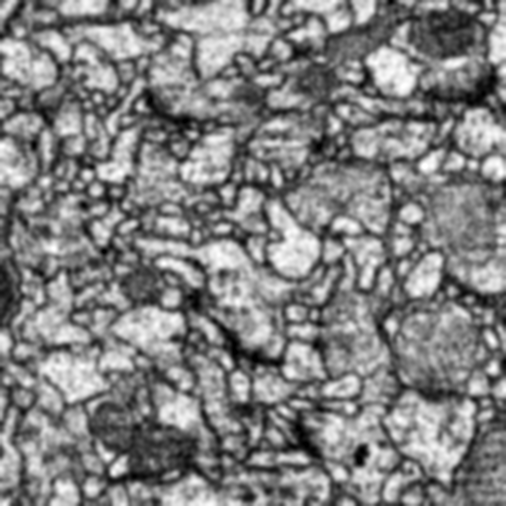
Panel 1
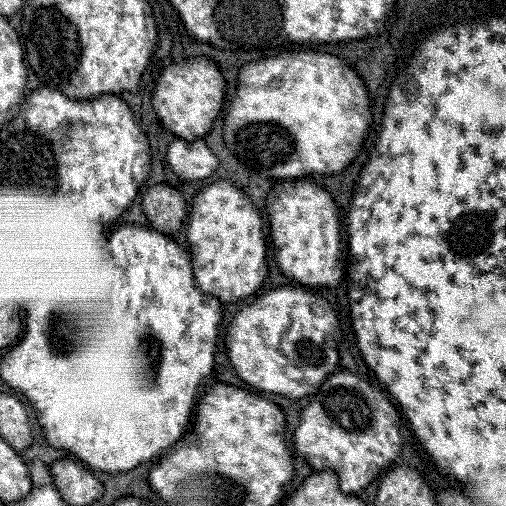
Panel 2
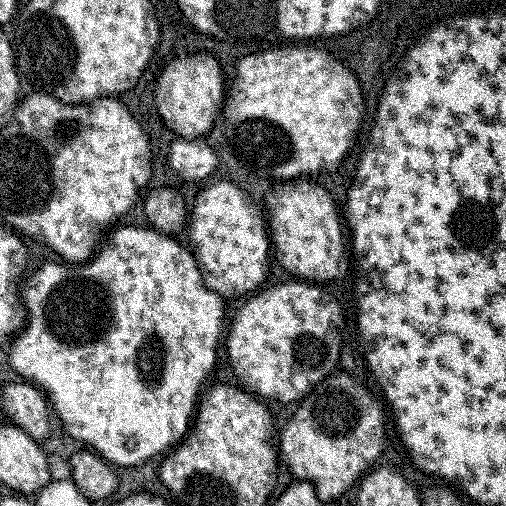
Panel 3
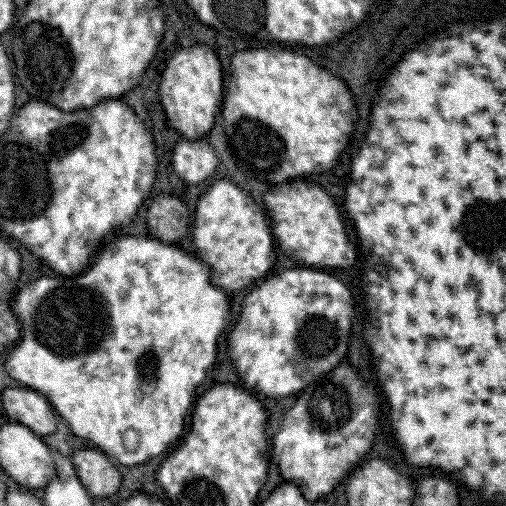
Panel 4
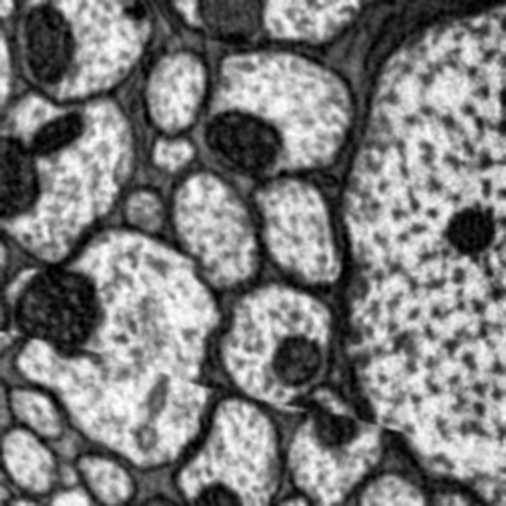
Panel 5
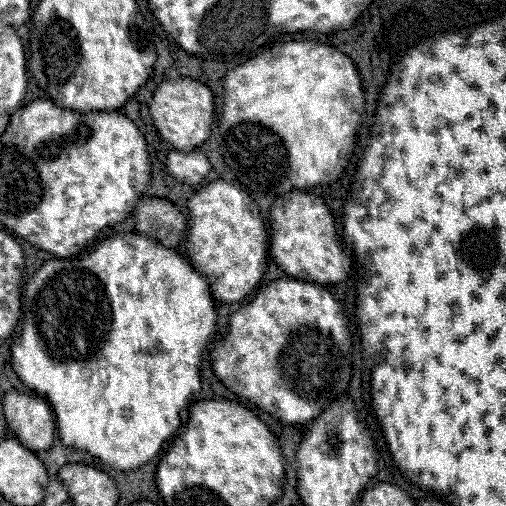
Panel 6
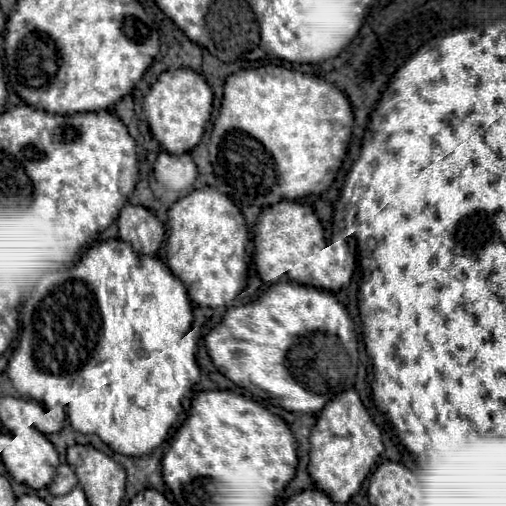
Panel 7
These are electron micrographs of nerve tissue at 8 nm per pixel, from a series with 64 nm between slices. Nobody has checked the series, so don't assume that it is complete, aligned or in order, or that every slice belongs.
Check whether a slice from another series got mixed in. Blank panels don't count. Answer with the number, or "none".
1

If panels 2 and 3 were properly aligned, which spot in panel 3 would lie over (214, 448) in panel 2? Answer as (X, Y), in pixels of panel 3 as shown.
(213, 446)

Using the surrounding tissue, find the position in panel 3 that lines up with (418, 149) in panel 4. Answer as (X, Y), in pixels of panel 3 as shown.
(414, 152)

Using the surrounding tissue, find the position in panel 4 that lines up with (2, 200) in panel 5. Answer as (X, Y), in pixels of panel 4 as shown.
(16, 205)

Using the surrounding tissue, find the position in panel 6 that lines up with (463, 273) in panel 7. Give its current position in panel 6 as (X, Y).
(474, 299)

